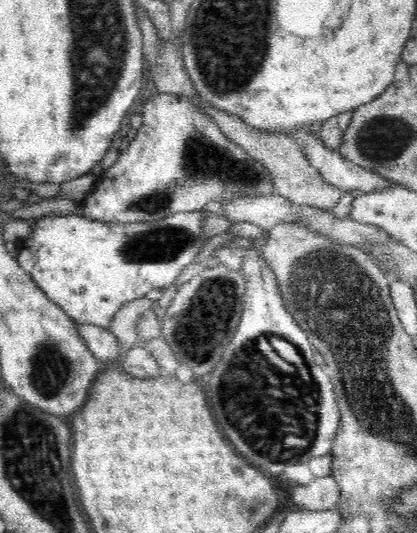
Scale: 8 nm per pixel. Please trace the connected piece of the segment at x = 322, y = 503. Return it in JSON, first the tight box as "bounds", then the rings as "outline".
{"bounds":[292,475,341,511],"outline":[[[333,475],[317,477],[308,485],[292,489],[292,501],[300,511],[326,511],[338,509],[341,490]]]}

